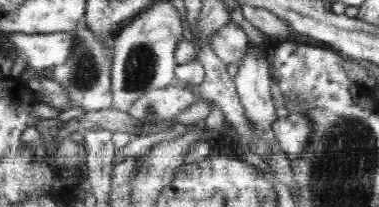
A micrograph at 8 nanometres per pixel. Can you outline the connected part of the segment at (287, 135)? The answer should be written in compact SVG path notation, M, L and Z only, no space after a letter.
M291 111L273 123L274 139L289 160L302 159L312 135L312 122L302 111Z

